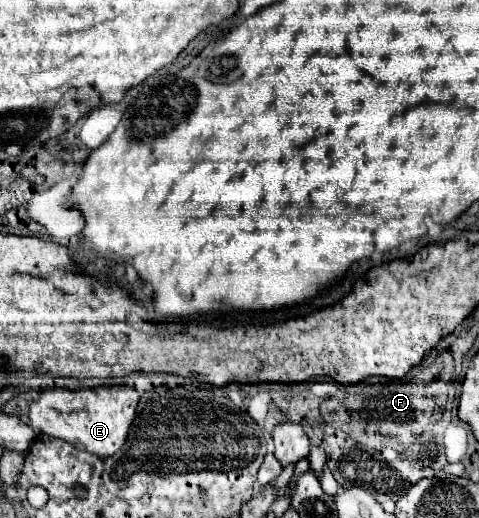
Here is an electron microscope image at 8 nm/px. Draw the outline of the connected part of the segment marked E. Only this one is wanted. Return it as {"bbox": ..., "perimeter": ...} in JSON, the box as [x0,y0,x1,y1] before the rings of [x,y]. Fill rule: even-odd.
{"bbox":[30,386,138,458],"perimeter":[[[128,386],[118,388],[88,388],[88,390],[44,390],[36,402],[30,404],[30,426],[36,434],[62,438],[78,450],[108,458],[118,452],[128,436],[130,424],[136,416],[138,392]]]}

